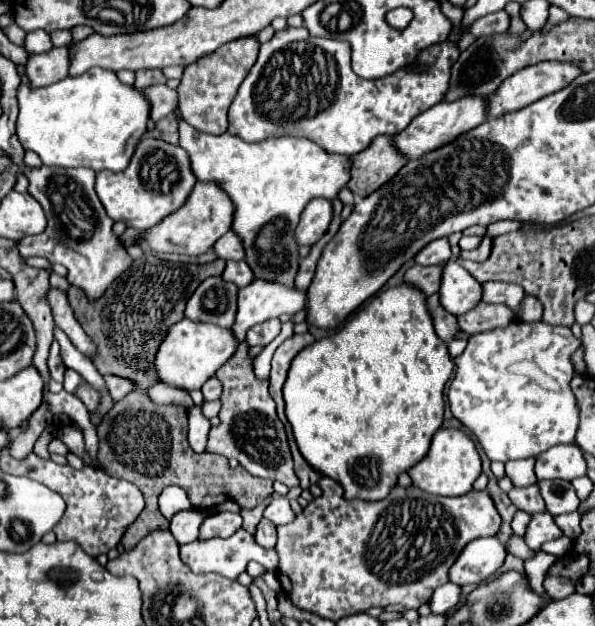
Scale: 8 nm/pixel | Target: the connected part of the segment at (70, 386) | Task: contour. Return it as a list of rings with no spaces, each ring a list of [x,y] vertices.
[[[66,370],[66,374],[64,374],[64,390],[66,390],[66,392],[76,390],[76,386],[78,386],[80,382],[84,382],[84,378],[82,378],[78,372]]]

